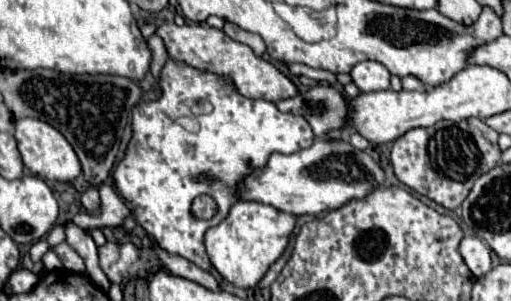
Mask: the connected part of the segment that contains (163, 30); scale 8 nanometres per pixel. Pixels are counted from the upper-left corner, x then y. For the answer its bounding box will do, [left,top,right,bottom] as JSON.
[156,21,298,103]

